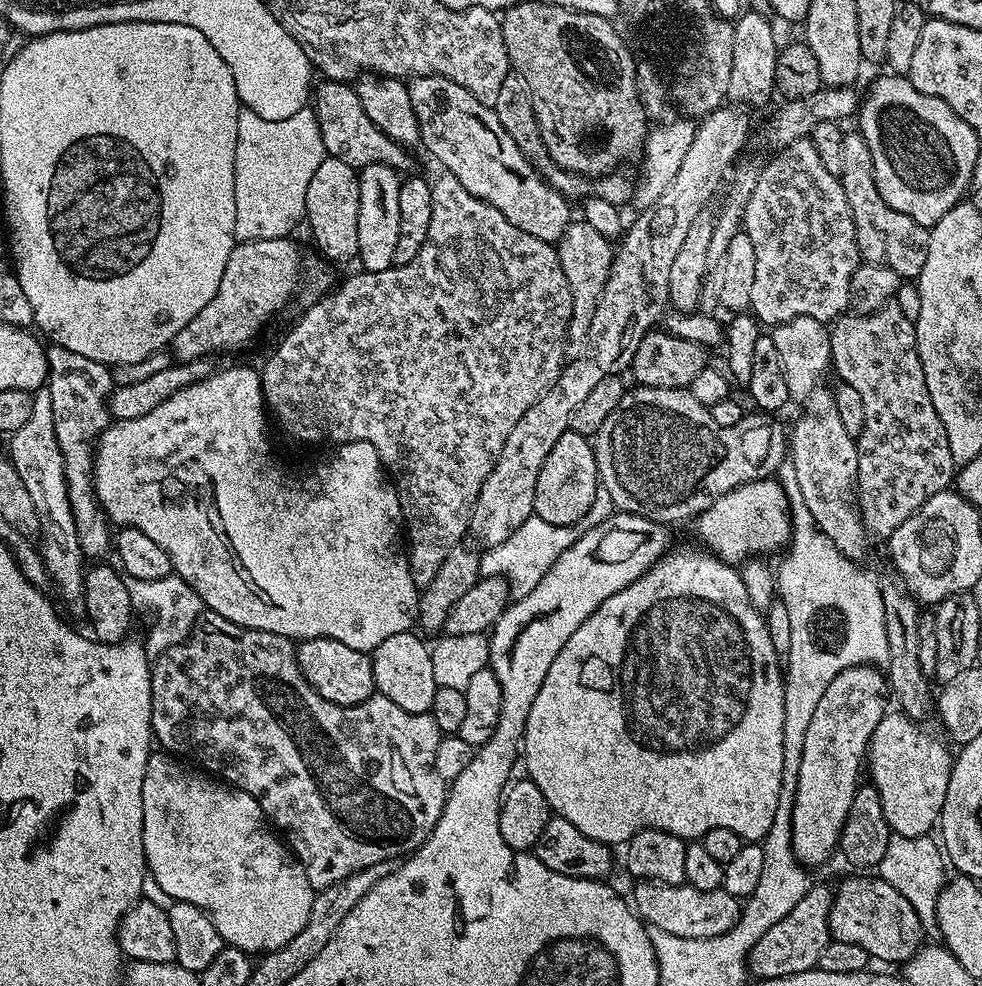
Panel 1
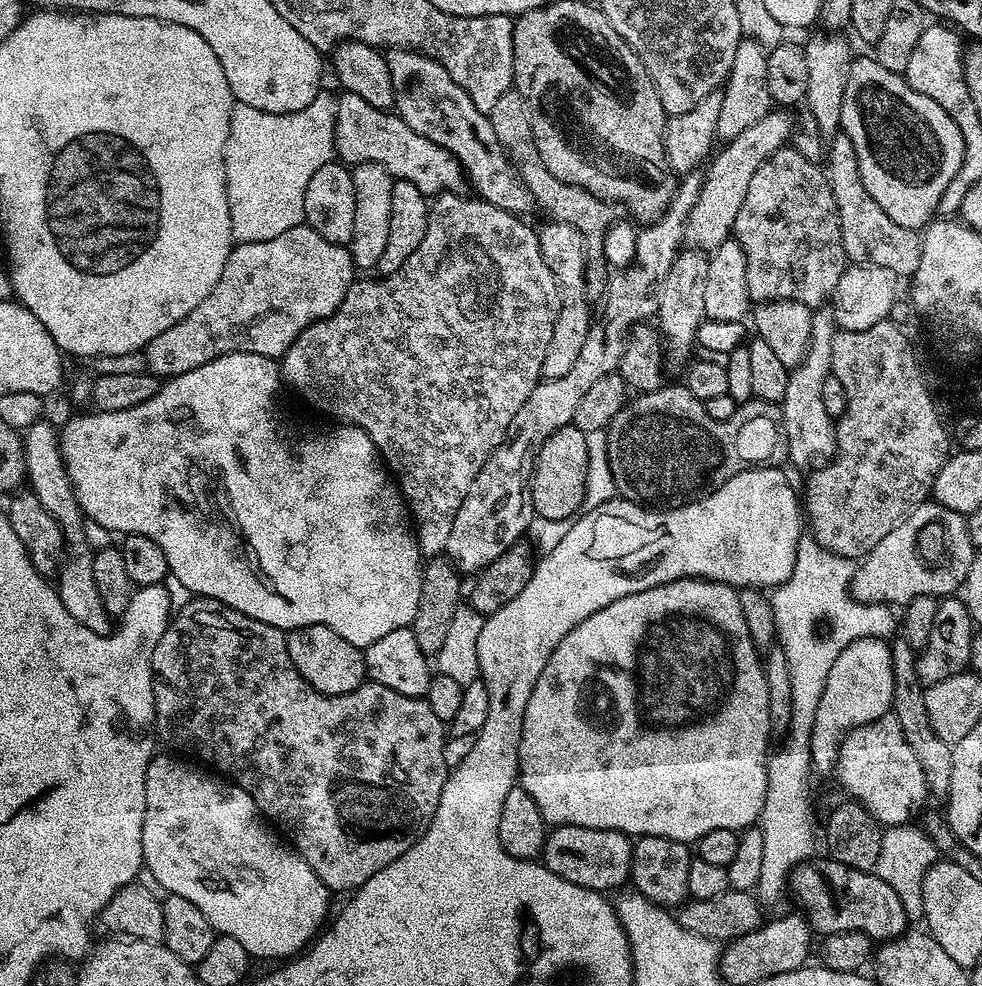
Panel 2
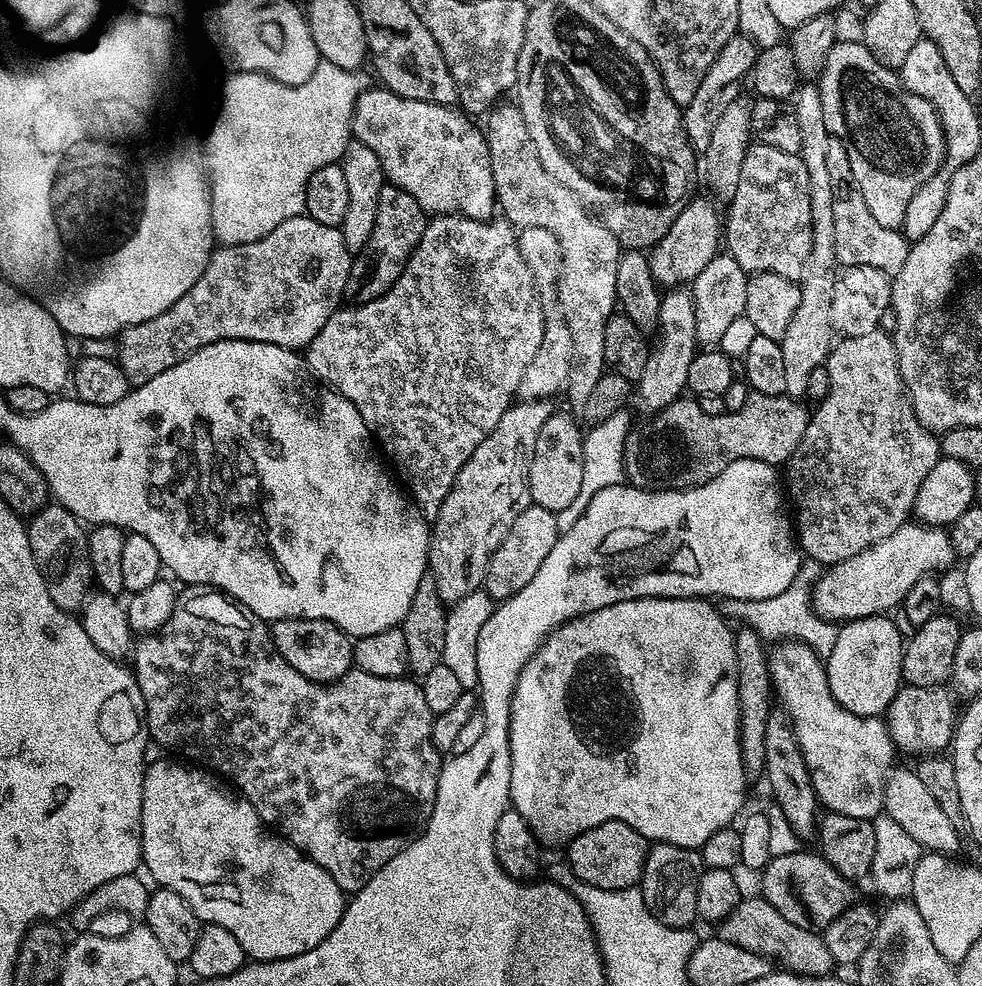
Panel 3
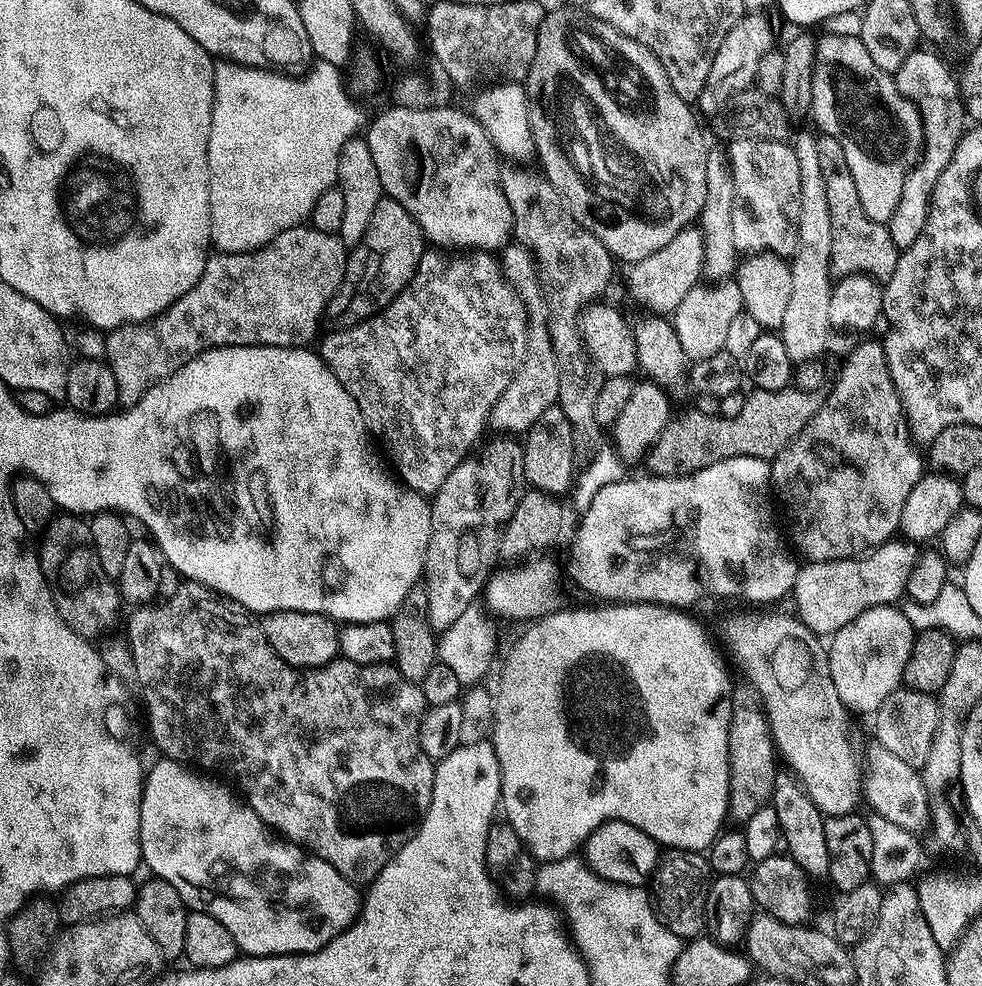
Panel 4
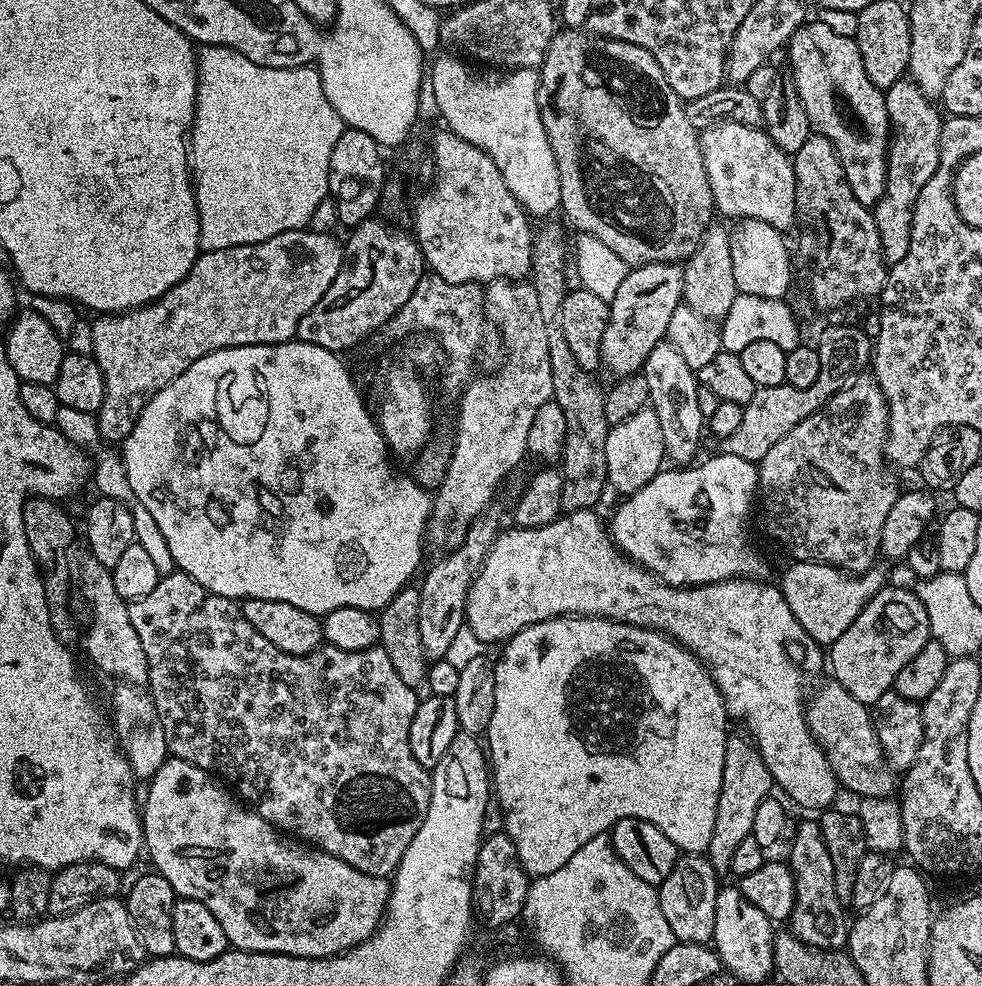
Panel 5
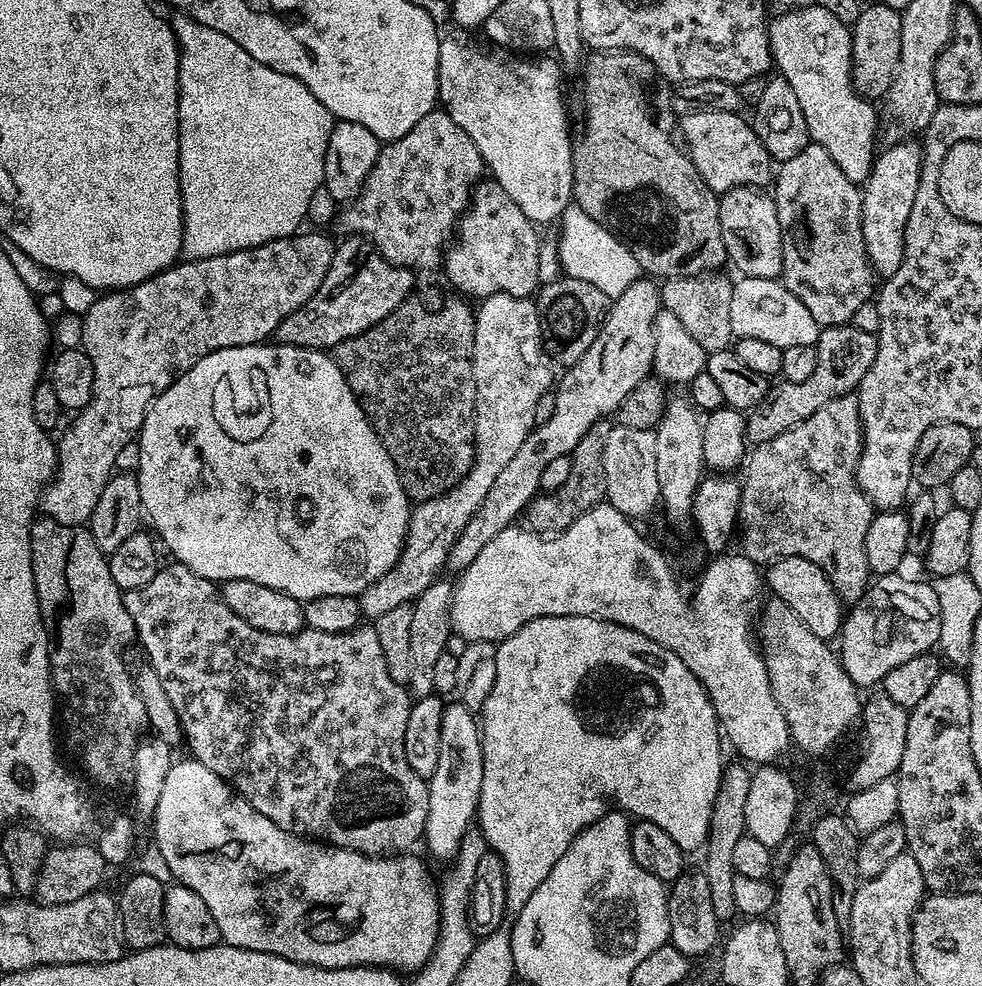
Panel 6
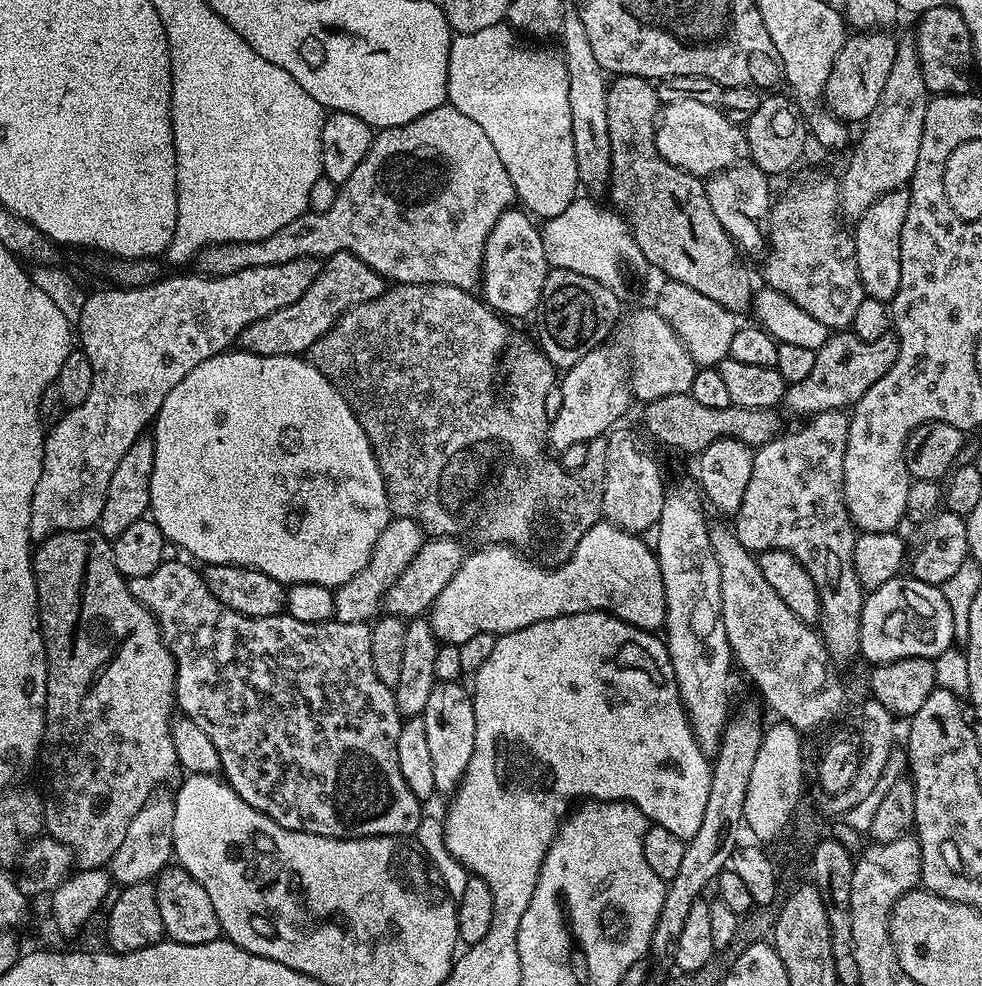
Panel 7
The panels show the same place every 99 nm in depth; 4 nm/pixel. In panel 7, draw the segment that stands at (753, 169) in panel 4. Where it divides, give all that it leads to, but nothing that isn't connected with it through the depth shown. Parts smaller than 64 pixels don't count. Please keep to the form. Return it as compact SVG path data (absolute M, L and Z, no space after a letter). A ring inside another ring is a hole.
M669 100L661 107L656 121L656 145L658 154L690 174L707 178L723 168L739 164L748 156L748 138L745 129L730 122L717 106L706 106L703 102Z

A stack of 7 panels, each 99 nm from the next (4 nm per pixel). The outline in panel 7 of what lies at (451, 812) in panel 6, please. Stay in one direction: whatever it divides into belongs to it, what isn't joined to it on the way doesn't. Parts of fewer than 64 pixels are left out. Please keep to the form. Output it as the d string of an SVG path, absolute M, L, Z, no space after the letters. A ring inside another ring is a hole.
M439 683L430 690L423 718L426 722L426 739L430 745L430 759L434 761L434 782L437 793L451 794L460 785L466 766L470 766L470 754L474 754L474 706L472 697L463 683Z

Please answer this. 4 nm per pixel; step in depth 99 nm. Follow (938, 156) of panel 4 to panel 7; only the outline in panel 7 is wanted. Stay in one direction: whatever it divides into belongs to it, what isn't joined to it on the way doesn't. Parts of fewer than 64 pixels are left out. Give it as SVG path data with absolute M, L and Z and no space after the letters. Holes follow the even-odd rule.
M904 188L883 192L855 221L852 232L854 250L858 258L858 278L862 278L865 296L890 302L898 294L898 282L902 279L902 226L906 222L906 210L910 210L910 198Z

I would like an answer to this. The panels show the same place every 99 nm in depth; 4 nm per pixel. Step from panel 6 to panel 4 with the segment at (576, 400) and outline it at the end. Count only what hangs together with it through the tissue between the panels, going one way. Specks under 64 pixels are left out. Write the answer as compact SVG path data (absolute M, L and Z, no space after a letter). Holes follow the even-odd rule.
M689 226L684 228L674 238L674 242L668 242L650 258L642 258L637 264L631 265L628 271L628 292L652 314L671 314L676 311L678 302L686 298L686 294L691 288L697 287L701 283L704 271L704 235L700 233L699 227Z

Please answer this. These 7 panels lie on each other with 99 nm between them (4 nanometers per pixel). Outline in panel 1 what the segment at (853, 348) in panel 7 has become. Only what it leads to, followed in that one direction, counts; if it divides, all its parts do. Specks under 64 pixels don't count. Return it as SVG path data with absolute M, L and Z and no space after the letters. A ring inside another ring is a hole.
M629 387L610 421L608 457L605 460L603 457L599 465L599 479L609 488L614 508L673 526L679 520L691 521L722 494L730 494L730 490L746 482L769 479L785 463L790 452L790 440L786 428L776 421L775 415L759 410L753 413L753 416L752 413L745 414L738 426L714 426L714 418L710 418L708 408L685 389ZM616 480L620 488L615 486Z

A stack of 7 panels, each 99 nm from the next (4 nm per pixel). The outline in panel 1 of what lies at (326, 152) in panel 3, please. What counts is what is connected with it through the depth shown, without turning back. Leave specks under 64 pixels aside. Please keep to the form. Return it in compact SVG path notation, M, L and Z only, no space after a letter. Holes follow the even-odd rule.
M305 106L285 120L267 120L247 110L241 111L238 118L238 138L234 154L234 206L236 221L234 230L240 242L285 239L296 223L305 219L306 186L310 186L310 178L314 178L314 170L322 166L326 158L320 127L316 121L316 113Z

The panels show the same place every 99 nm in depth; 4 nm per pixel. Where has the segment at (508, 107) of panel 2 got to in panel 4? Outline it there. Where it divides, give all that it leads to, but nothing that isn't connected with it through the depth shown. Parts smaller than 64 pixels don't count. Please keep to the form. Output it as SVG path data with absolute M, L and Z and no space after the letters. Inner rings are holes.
M508 166L500 173L500 185L506 194L506 202L510 202L512 211L512 235L536 261L536 277L540 280L540 293L544 296L544 305L548 315L548 333L550 346L554 346L554 366L558 366L558 405L566 414L573 431L573 450L577 457L595 454L602 448L600 435L602 429L598 418L594 418L594 401L598 399L598 390L602 390L602 382L606 379L599 372L588 353L584 351L584 339L580 337L580 314L585 307L599 301L600 296L608 288L612 280L613 256L608 253L606 246L594 238L589 228L584 228L572 217L570 210L564 204L556 187L543 175L532 172L519 172L519 167Z

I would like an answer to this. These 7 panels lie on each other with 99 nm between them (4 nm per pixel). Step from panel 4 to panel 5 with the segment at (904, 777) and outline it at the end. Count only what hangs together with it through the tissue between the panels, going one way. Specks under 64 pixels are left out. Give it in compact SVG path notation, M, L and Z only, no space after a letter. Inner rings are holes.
M835 682L824 684L816 693L814 692L811 693L810 699L807 701L804 717L808 723L808 729L812 732L812 737L820 744L820 749L826 754L837 781L843 787L845 784L850 791L857 792L857 797L860 798L891 797L895 788L897 791L898 776L884 758L884 748L876 734L876 726L872 722L869 705L858 702L841 684Z

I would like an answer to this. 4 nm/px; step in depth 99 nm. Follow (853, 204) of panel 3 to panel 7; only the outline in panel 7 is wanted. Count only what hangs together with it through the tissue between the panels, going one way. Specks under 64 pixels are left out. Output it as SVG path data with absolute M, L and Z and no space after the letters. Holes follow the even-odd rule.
M808 176L805 180L790 185L785 190L784 197L777 199L770 209L770 219L766 224L766 255L763 257L763 283L780 291L806 314L810 314L811 318L822 322L830 330L851 329L854 313L858 306L862 306L865 297L862 278L858 278L854 238L849 229L844 229L845 221L842 219L839 199L837 181L828 176Z

